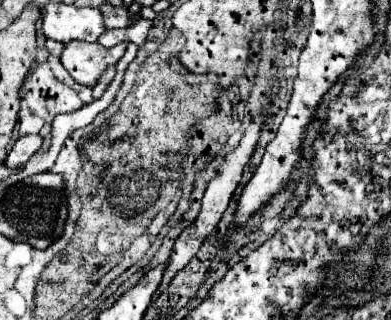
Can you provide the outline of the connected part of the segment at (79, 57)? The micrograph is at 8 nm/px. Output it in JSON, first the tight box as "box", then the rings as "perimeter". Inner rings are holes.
{"box":[61,40,129,86],"perimeter":[[[73,40],[65,44],[61,54],[61,64],[73,76],[75,82],[85,86],[95,86],[101,72],[107,66],[115,64],[125,54],[127,44],[129,42],[119,42],[113,48],[105,48],[97,42]]]}

